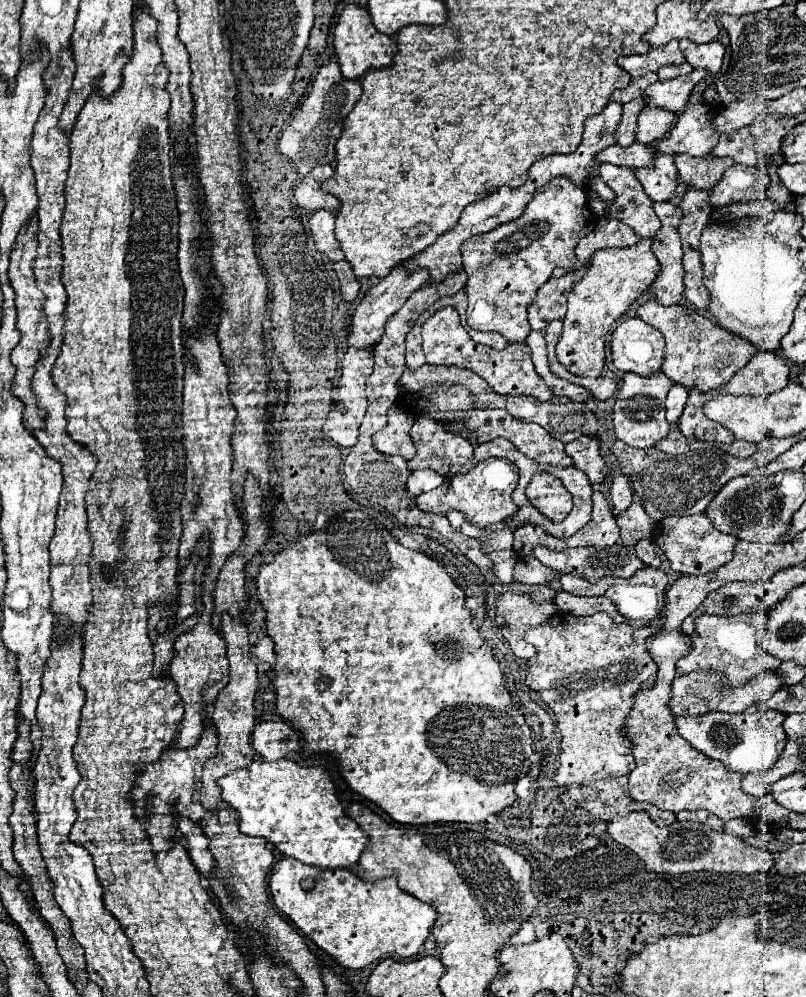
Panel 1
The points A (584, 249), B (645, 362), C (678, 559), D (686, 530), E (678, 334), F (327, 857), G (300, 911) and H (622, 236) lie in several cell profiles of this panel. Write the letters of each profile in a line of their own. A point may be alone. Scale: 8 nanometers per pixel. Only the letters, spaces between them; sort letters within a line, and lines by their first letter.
A H
B
C D
E
F
G

